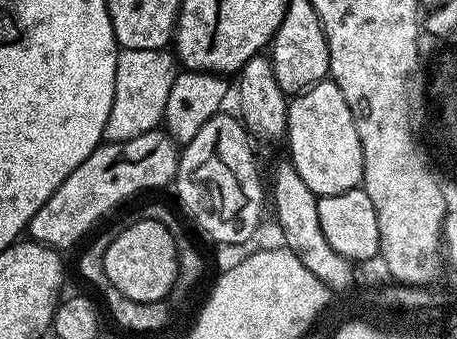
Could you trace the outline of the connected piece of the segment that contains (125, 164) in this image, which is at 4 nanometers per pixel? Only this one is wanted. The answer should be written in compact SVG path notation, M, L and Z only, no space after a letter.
M162 128L137 135L137 139L100 144L89 159L85 159L85 163L81 163L81 167L77 167L77 171L73 171L69 179L57 187L57 191L53 191L37 215L33 215L26 228L30 240L50 245L56 251L64 251L77 244L110 209L117 208L122 201L146 189L170 186L179 171L180 152L180 146Z

